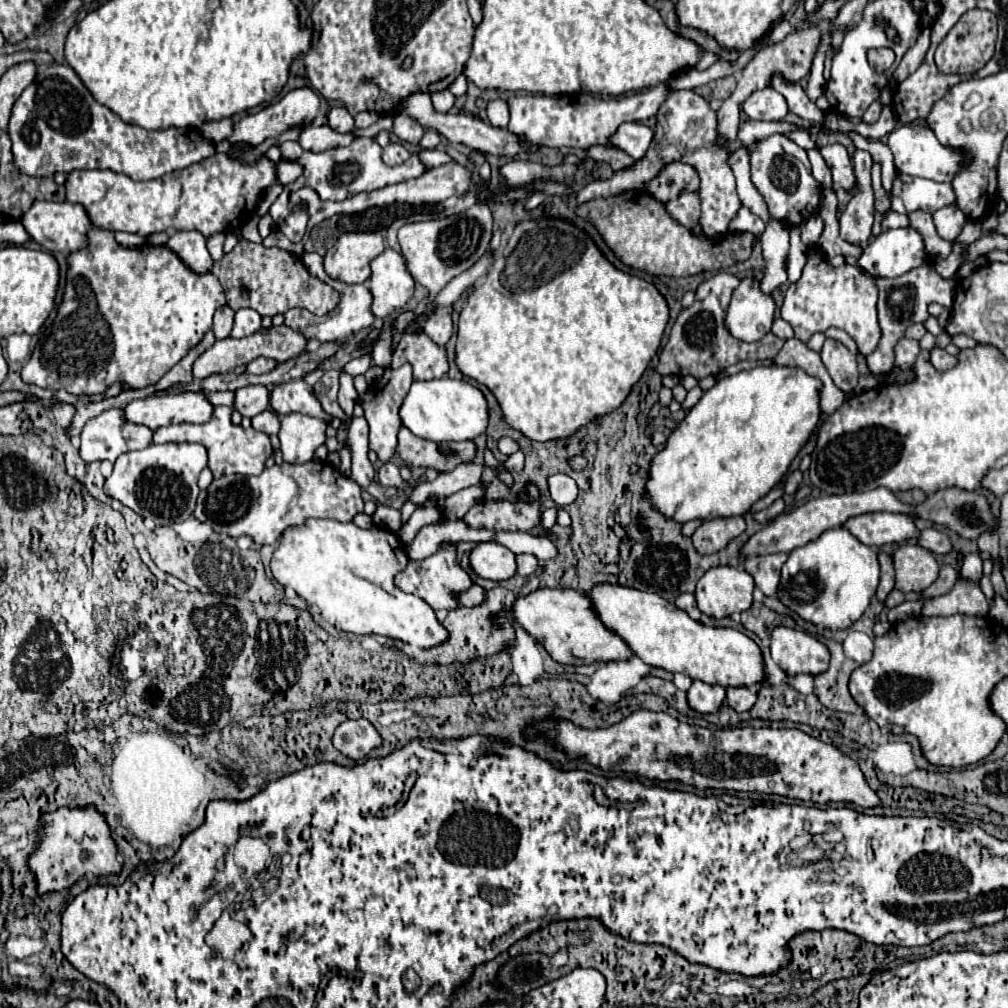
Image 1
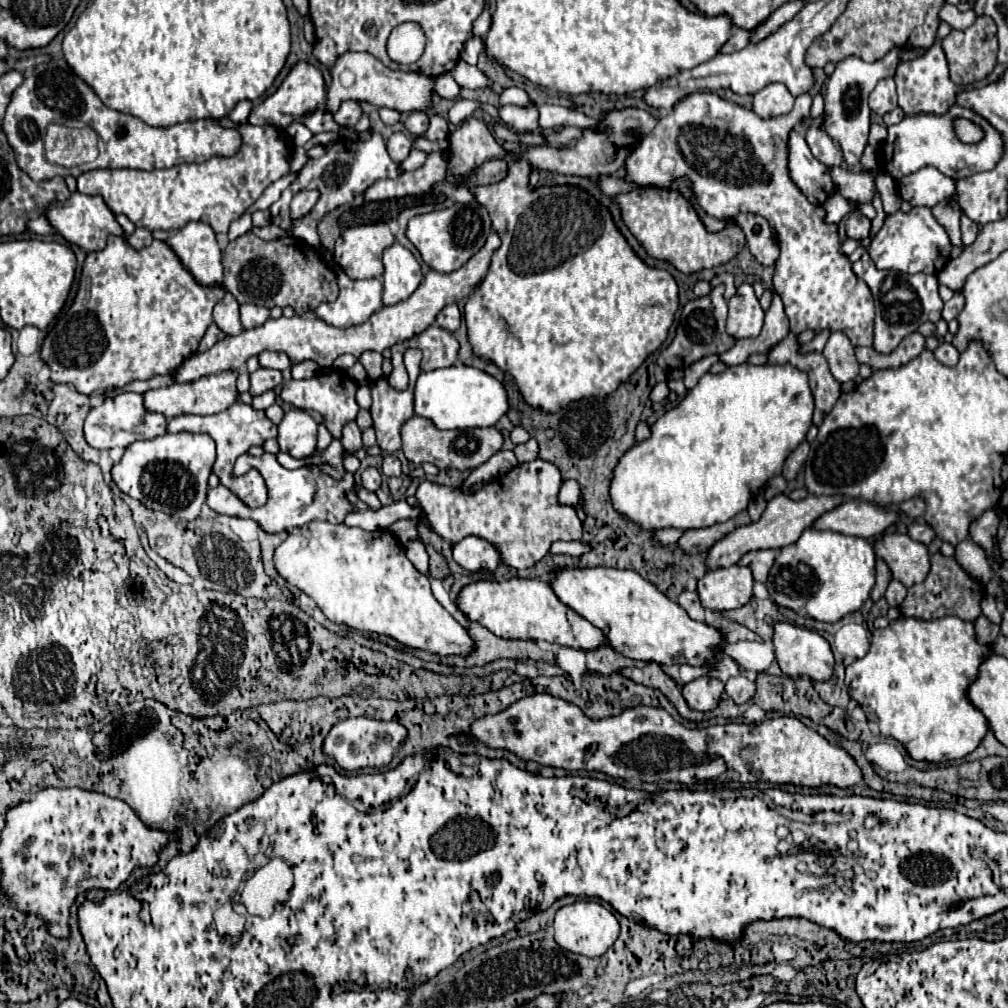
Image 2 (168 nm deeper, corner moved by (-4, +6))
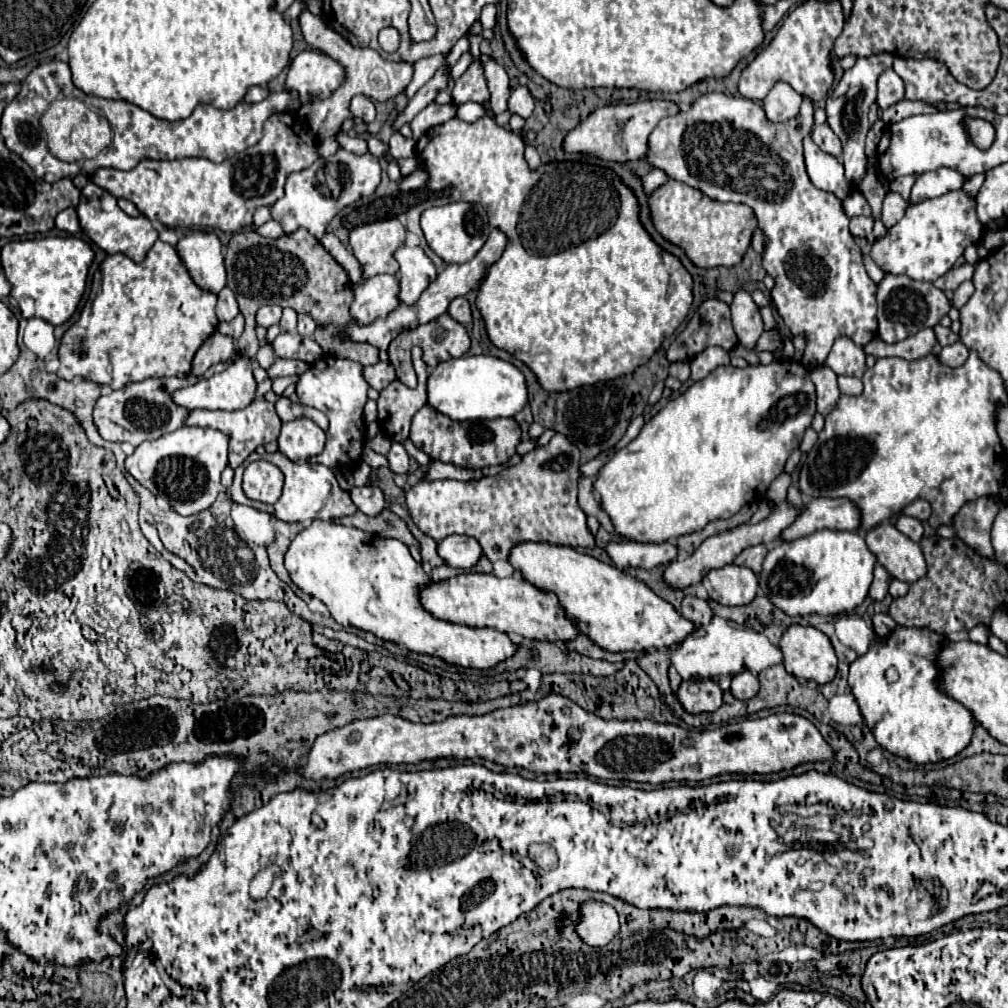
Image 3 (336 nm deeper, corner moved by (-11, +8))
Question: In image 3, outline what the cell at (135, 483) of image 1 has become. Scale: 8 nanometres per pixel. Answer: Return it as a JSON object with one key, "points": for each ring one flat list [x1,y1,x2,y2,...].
{"points":[[181,427,165,433,155,441,143,441,131,457,125,459,125,469,153,495,167,497,169,505,179,515,195,515,209,509,217,495,223,493,219,481,221,471,227,467,227,437,209,427]]}

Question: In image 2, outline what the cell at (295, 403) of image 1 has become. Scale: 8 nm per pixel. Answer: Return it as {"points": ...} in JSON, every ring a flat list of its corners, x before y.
{"points":[[320,369,320,373,312,379,302,379,302,381,288,381,282,391,280,391,280,397,298,407,298,409,312,409,312,411,318,411,322,417,324,417,324,423,330,425,330,433,334,439,340,439,342,437,342,427,350,421,356,419,360,407,354,399,356,395,356,389,358,389,358,383,348,377,348,373,344,371,336,371,336,369,330,369,330,375,324,373,324,369]]}

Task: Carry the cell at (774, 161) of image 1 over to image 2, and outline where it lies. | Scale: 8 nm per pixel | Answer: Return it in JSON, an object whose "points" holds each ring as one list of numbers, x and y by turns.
{"points":[[792,131,790,135,788,169,792,181,810,199,810,203,822,205,834,193,830,169,810,153,804,135,798,131]]}

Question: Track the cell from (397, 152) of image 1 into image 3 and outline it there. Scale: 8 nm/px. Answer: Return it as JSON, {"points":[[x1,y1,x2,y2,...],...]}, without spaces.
{"points":[[395,133,389,141,389,151,393,159,407,159,407,157,415,157,415,141,413,139,405,139,401,133]]}

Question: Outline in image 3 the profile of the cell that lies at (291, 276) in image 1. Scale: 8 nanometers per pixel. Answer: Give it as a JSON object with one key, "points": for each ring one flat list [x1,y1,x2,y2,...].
{"points":[[253,229,239,231,231,237,227,245,225,267,227,287,235,293,239,311,245,317,245,331,237,339,237,345,241,355,250,359,253,369,260,367,256,355,261,347,255,337,255,313,263,305,291,307,297,313,311,315,317,325,327,325,325,329,317,327,315,331,315,341,323,347,327,355,353,359,361,365,379,363,379,351,373,345,341,341,337,337,341,327,353,321,349,315,349,305,353,301,351,281,345,269,323,249,323,245,311,233,307,233,307,229,297,229,295,233,283,235,279,239,265,239]]}

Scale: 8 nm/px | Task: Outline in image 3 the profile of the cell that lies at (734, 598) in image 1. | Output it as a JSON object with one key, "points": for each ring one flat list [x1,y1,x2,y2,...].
{"points":[[725,565,721,569,713,569,701,581,707,589,709,597,721,605,747,605,757,595,757,575,739,565]]}

